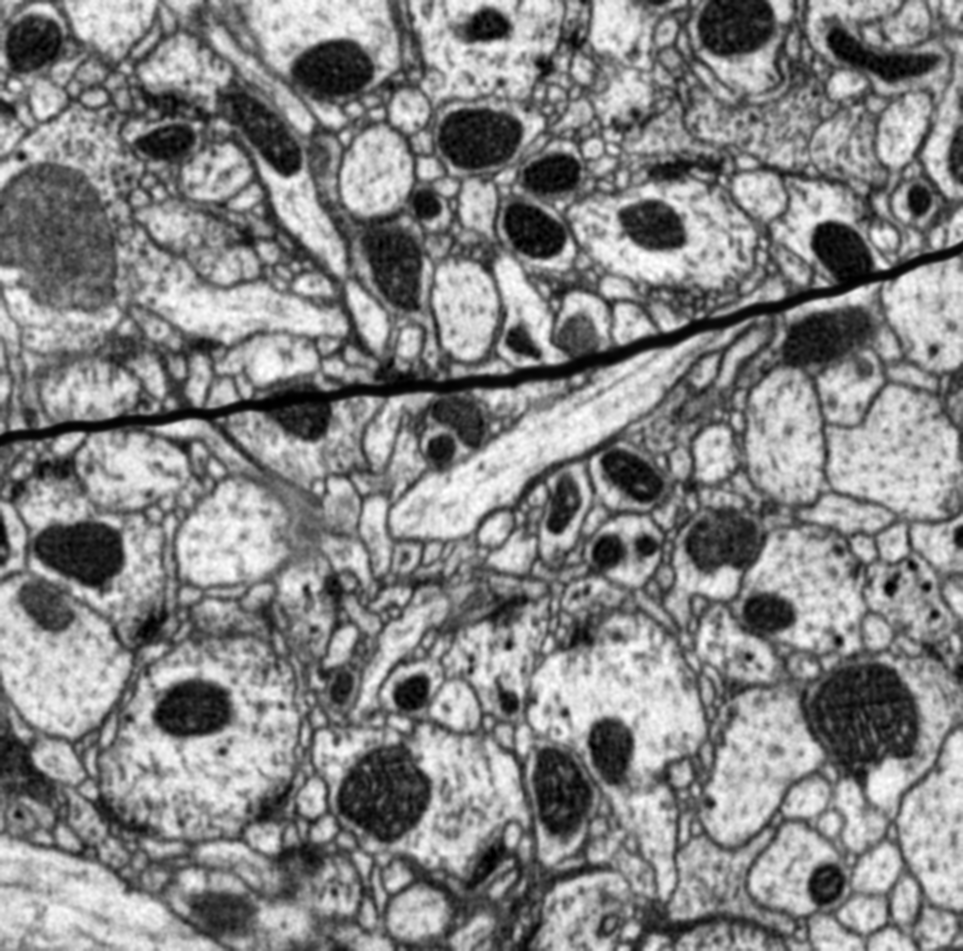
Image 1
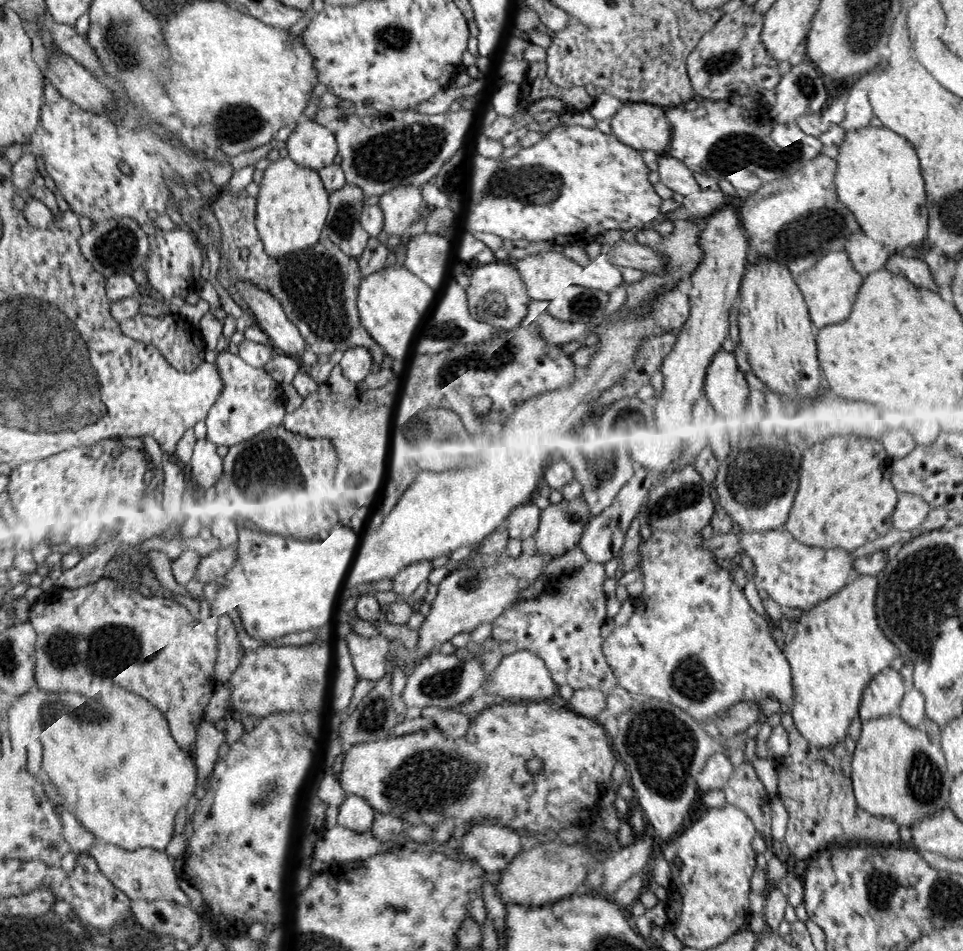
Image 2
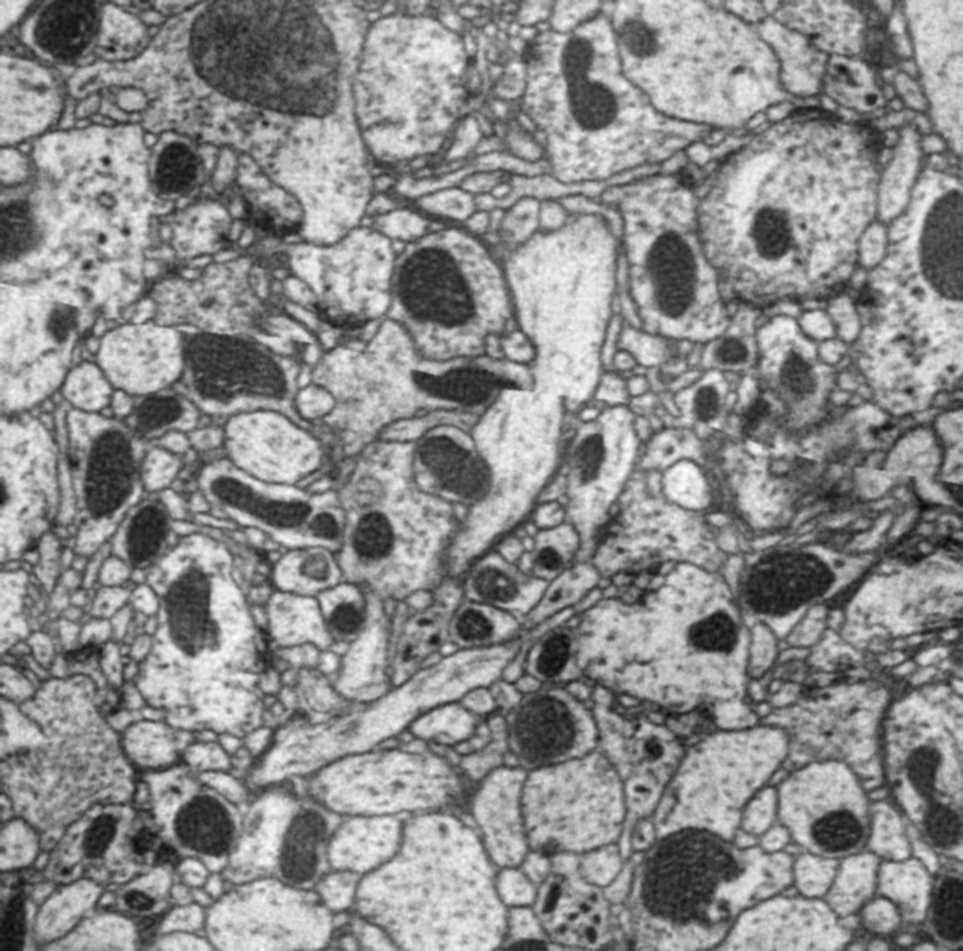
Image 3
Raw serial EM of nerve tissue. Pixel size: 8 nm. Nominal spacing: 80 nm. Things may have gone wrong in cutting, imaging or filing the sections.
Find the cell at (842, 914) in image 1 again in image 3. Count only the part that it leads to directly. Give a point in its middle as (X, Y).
(857, 881)

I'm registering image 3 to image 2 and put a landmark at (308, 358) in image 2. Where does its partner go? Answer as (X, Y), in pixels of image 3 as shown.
(296, 350)

